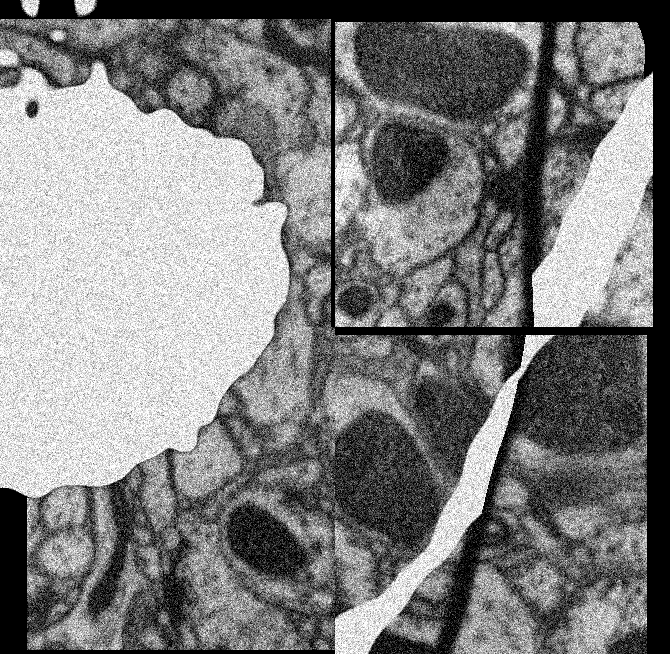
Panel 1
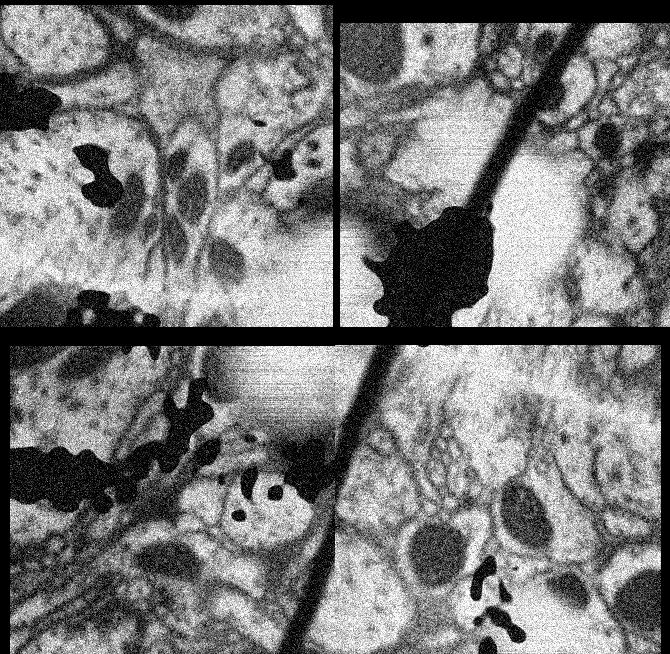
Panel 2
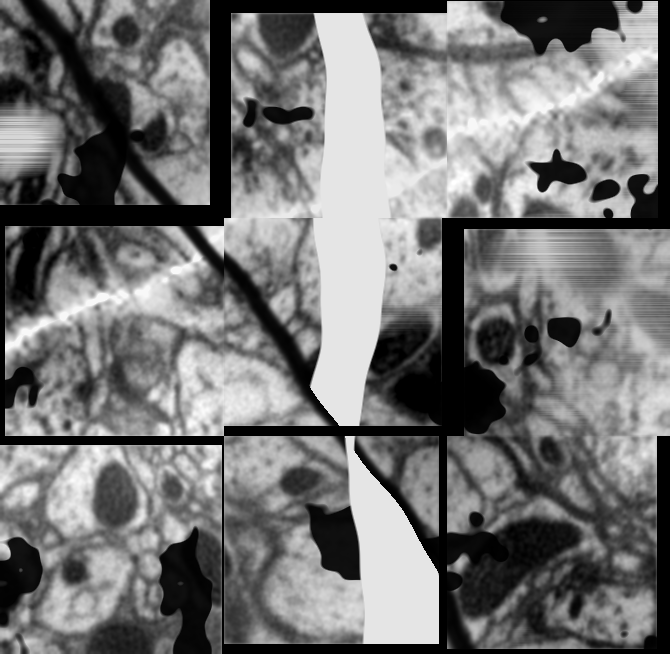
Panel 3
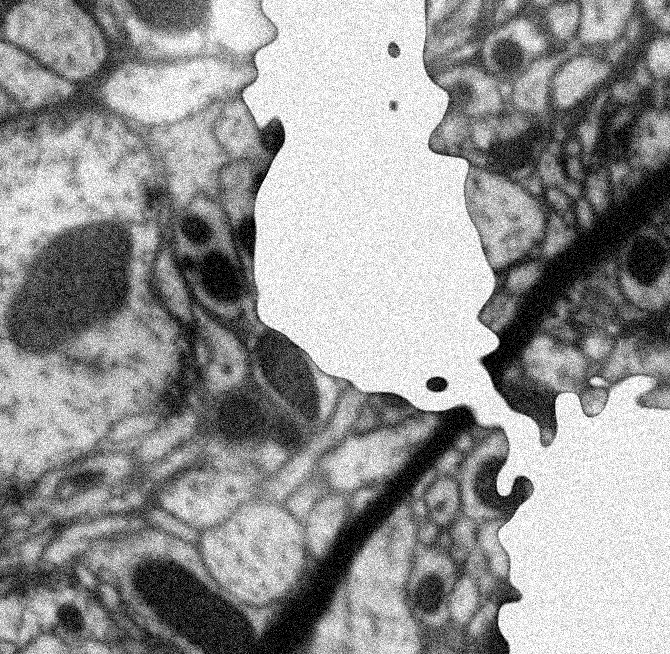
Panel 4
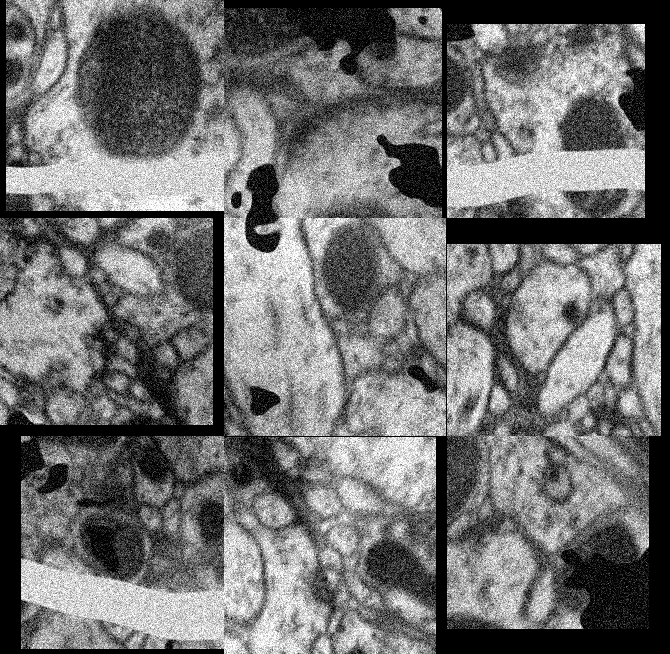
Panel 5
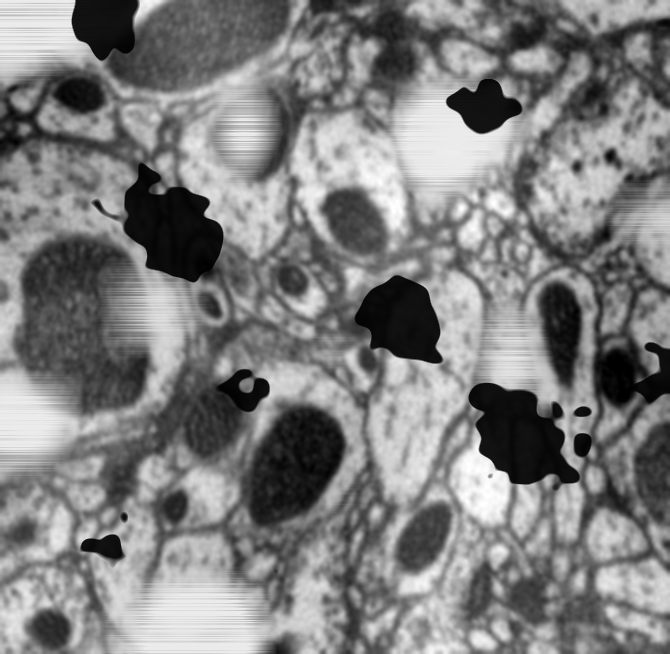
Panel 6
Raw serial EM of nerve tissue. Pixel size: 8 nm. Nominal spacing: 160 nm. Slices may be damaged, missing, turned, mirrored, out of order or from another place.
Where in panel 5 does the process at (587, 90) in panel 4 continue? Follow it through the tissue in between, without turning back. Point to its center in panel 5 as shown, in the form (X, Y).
(130, 271)

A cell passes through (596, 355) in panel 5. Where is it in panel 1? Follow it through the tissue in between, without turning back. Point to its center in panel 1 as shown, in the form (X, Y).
(203, 457)

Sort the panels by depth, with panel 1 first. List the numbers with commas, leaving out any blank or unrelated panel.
1, 6, 5, 4, 3, 2

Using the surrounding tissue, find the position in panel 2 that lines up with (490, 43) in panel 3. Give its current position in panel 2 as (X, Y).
(189, 46)

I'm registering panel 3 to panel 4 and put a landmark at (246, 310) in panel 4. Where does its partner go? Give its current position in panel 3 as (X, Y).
(473, 300)

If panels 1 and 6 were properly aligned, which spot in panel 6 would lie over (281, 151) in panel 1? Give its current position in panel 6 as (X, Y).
(367, 125)

